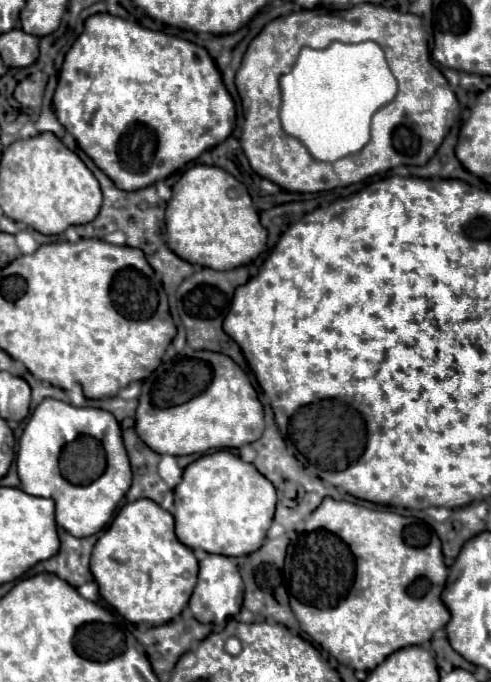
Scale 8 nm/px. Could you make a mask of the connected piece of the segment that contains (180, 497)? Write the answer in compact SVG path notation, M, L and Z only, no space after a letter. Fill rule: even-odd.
M219 450L213 454L205 454L191 462L185 472L179 486L175 486L175 534L181 544L197 550L205 550L211 554L221 556L247 556L261 548L265 534L271 526L273 514L275 514L275 488L273 484L257 472L253 464L243 462L239 456L233 456L227 450Z

